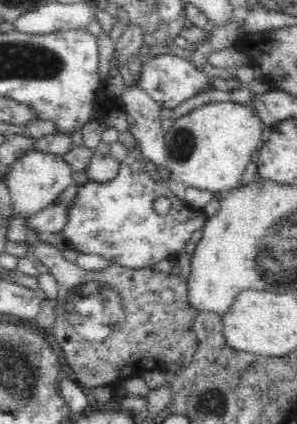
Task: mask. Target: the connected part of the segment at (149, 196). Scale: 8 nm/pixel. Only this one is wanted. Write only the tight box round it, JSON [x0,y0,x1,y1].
[61,148,208,269]

